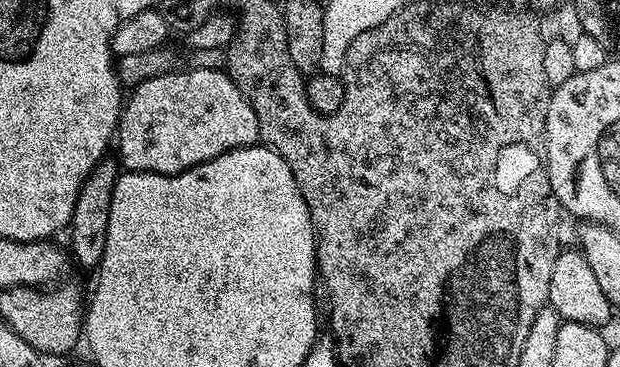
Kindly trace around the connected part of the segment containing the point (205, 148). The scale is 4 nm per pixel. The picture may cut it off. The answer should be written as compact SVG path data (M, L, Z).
M221 68L184 70L160 74L132 87L134 98L124 103L115 131L115 150L117 146L120 165L126 171L138 174L181 174L211 161L215 156L223 156L244 146L258 145L261 133L259 120L255 120L255 108L251 108L243 92L239 92L237 85L229 79L228 73Z

